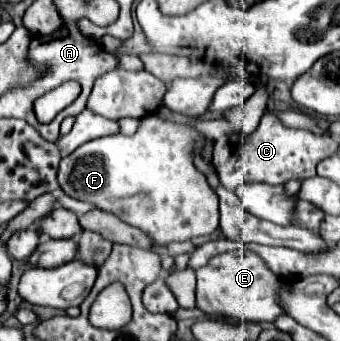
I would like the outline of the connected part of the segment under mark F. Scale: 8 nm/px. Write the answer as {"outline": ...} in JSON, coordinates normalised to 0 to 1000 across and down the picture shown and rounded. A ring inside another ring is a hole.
{"outline":[[[432,337],[385,402],[344,390],[274,408],[232,431],[232,443],[185,460],[168,531],[203,578],[344,630],[374,660],[409,666],[468,718],[550,707],[621,689],[644,666],[638,566],[568,484],[579,449],[615,466],[621,443],[626,419],[579,378]]]}

